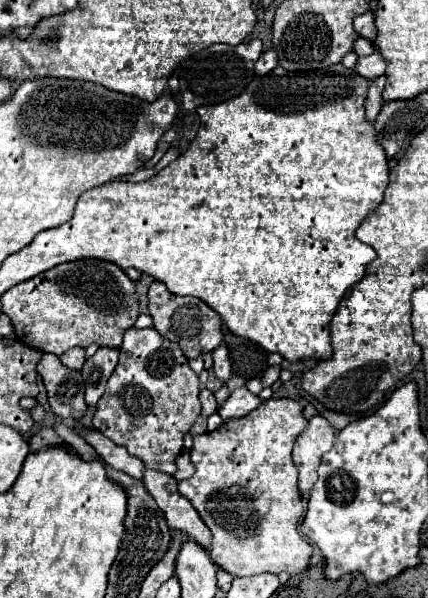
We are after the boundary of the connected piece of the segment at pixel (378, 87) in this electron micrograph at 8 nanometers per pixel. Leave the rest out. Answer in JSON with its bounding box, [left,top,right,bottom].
[365,75,385,121]

